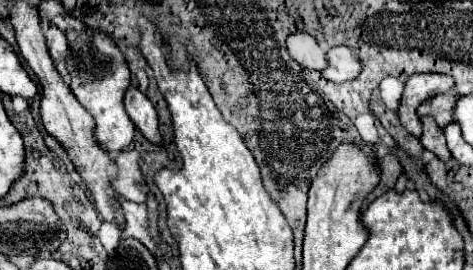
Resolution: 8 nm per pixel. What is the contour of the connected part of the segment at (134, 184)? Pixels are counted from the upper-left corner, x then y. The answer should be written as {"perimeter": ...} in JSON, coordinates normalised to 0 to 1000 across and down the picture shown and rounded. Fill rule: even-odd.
{"perimeter":[[[256,559],[252,581],[243,589],[247,619],[252,619],[252,648],[235,670],[243,707],[268,737],[268,744],[285,744],[285,752],[307,752],[311,744],[311,715],[298,700],[307,663],[298,641],[298,574],[290,559]]]}

